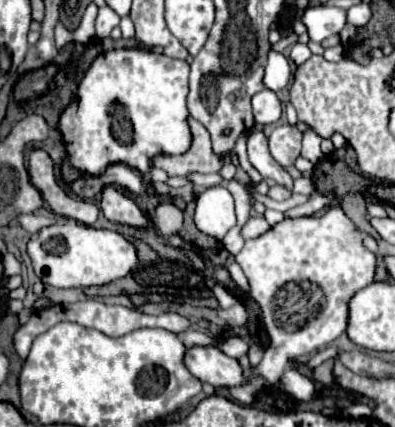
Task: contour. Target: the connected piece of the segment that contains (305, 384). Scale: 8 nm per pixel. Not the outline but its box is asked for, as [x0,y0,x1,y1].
[282,370,314,402]

